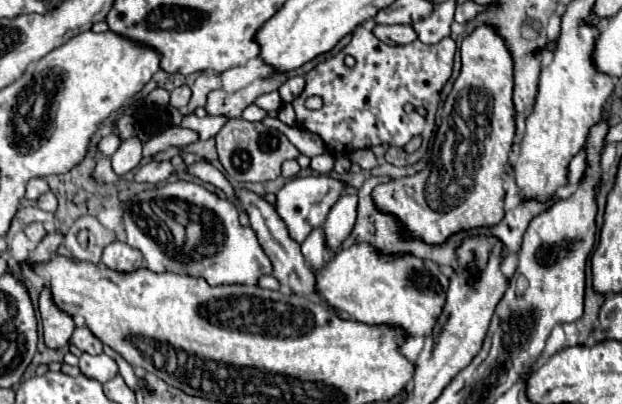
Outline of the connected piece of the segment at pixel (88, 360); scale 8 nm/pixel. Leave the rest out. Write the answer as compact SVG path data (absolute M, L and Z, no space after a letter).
M82 353L78 367L80 367L80 371L84 375L94 377L100 383L106 383L106 381L110 381L112 377L118 375L118 363L110 355L106 355L106 353L100 353L100 355Z

